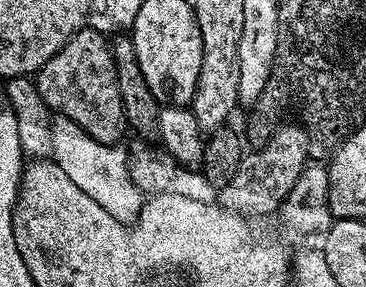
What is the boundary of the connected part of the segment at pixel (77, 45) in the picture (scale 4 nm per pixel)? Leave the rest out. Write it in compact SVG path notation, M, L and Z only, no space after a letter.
M77 31L71 39L65 42L63 49L54 53L44 67L41 67L34 76L36 89L41 95L42 101L48 109L56 115L65 115L69 124L81 127L89 140L105 145L116 145L126 132L126 120L124 118L124 106L122 97L118 91L118 77L116 66L112 56L112 48L109 40L98 31Z

